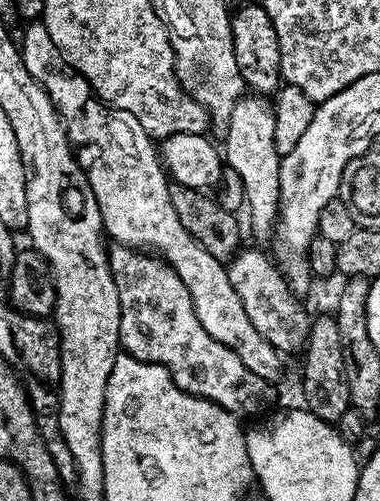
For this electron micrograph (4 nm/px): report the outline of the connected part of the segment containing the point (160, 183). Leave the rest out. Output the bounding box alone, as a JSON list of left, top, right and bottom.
[19,20,281,384]

